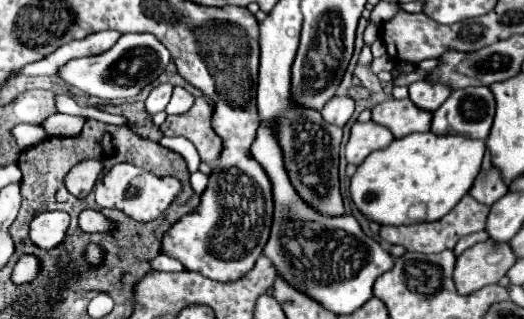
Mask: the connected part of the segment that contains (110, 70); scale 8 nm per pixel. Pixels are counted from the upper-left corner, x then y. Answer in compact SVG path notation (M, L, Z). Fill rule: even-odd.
M127 33L127 35L121 35L119 41L105 53L81 57L81 59L65 63L63 67L57 69L57 77L61 77L69 85L81 89L87 95L95 95L105 101L133 99L141 93L143 87L147 87L151 81L155 81L165 71L169 61L171 61L169 51L153 35ZM151 73L153 73L153 79L151 79Z

